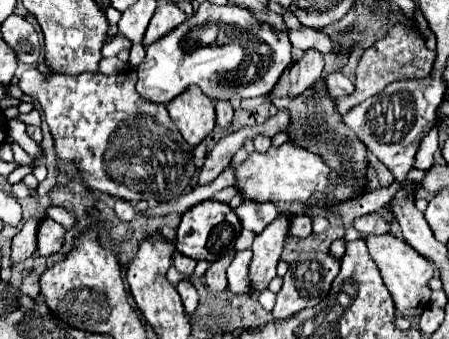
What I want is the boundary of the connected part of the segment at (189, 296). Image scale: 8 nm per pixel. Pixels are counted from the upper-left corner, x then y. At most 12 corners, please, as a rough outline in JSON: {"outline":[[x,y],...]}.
{"outline":[[187,279],[179,281],[185,313],[191,315],[199,301],[195,287]]}

